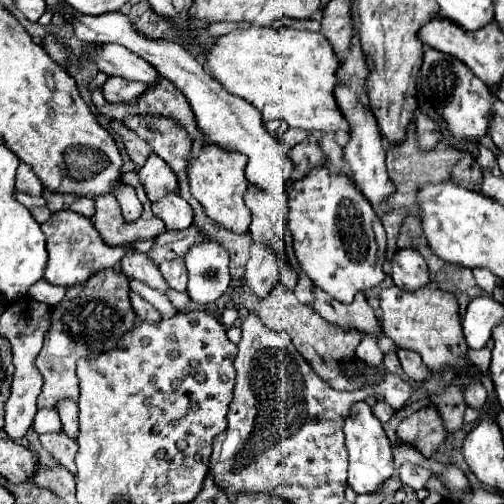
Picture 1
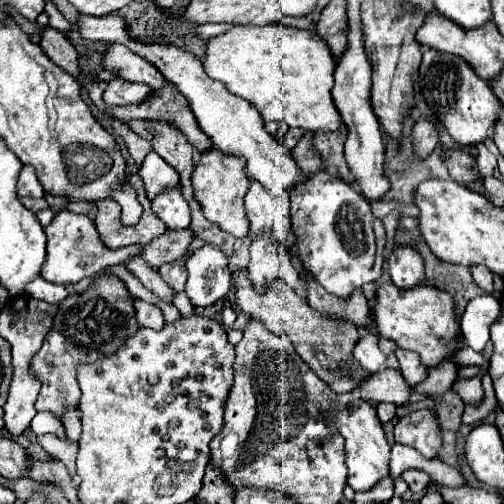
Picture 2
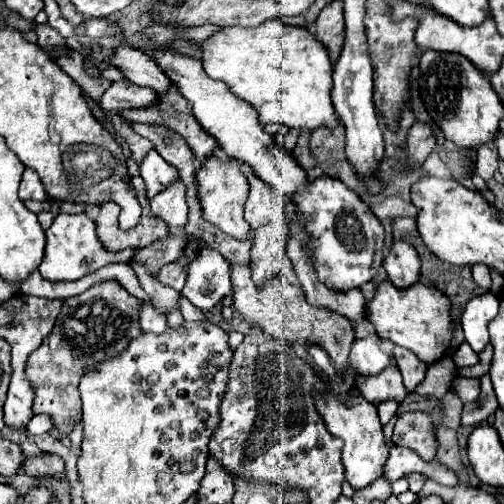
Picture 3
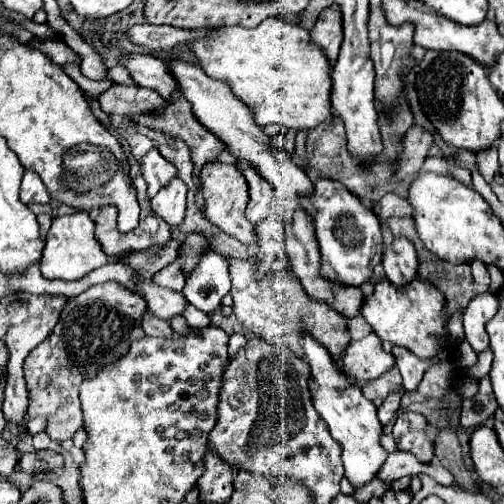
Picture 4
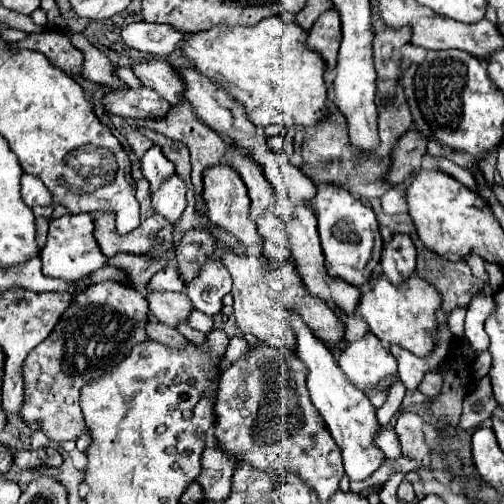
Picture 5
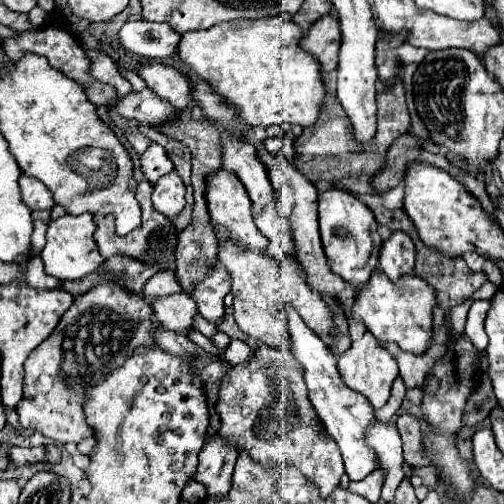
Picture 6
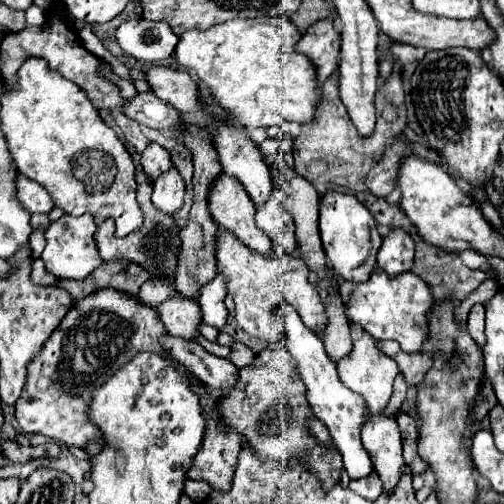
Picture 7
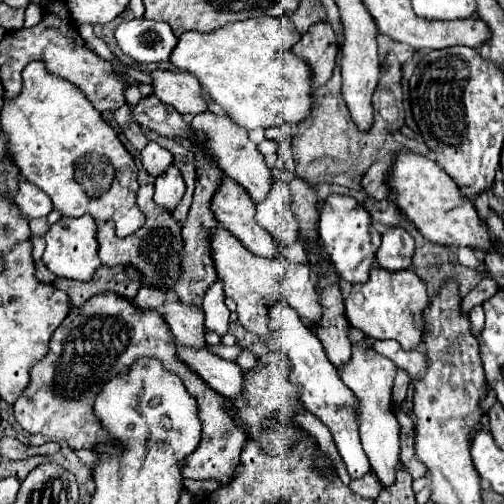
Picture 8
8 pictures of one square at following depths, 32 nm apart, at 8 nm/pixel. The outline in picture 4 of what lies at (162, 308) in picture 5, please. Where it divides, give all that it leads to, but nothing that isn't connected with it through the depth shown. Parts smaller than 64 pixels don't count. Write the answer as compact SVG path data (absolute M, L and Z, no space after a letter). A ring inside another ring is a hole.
M144 280L142 284L144 290L144 298L148 308L152 308L152 312L156 312L156 316L170 320L176 312L184 312L184 294L182 292L174 292L170 288L162 288L158 284L154 284L152 280Z

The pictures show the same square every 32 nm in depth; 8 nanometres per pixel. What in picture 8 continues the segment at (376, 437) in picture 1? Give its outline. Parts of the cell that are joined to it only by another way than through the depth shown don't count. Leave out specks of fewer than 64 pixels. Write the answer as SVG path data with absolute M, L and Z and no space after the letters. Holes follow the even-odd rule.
M278 302L270 308L270 328L274 328L276 332L272 338L266 340L266 346L270 350L278 348L288 354L292 362L290 380L302 386L302 400L306 410L318 416L330 428L350 478L362 478L364 474L372 472L372 466L368 462L366 452L362 450L360 436L358 436L358 410L356 410L358 398L356 394L352 394L350 388L342 384L340 374L334 368L334 364L326 358L324 346L320 344L318 336L314 336L314 332L310 332L310 328L300 320L296 310L292 310L290 304L284 304L284 302Z

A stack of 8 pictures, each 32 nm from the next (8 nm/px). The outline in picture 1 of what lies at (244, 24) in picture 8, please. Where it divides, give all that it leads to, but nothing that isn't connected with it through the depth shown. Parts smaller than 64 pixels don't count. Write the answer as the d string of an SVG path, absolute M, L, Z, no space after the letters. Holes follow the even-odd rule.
M258 28L234 30L220 36L210 48L206 66L210 74L232 94L248 100L264 118L286 120L290 128L308 132L350 132L334 90L340 84L338 68L340 58L322 34L296 30L296 28Z

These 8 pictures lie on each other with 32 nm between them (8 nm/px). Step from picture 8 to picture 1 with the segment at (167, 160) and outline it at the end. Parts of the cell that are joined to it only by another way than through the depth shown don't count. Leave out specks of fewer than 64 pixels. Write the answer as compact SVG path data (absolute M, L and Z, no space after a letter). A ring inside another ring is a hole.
M152 154L146 164L138 170L138 178L146 188L146 194L152 202L164 198L166 194L178 192L178 180L176 174L172 172L172 168L168 168L168 164L164 164L164 160L160 160L156 154Z

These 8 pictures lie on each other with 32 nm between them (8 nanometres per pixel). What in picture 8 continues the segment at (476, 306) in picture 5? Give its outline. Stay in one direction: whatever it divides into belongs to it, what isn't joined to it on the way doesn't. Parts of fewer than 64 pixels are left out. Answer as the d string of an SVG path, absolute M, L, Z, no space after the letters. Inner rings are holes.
M474 306L470 310L470 328L472 328L472 334L476 338L480 338L480 332L484 328L484 310L482 310L482 306Z

